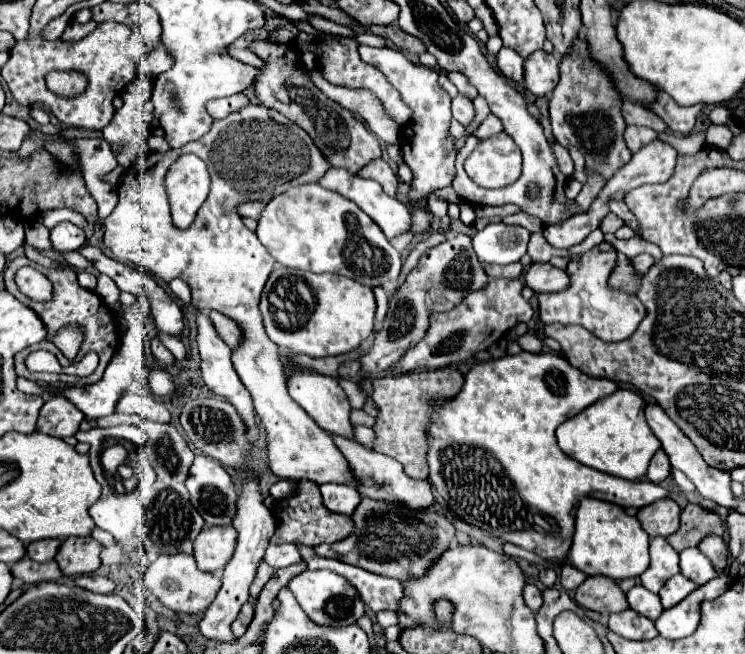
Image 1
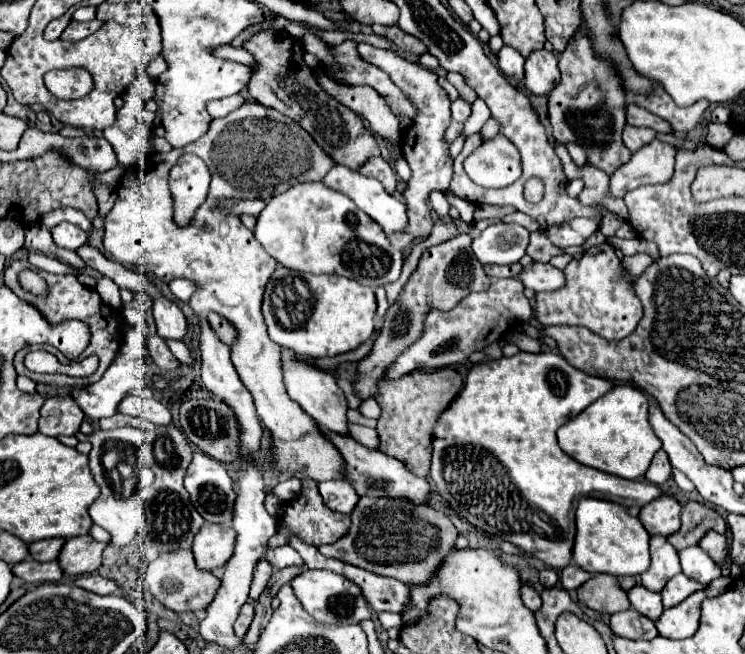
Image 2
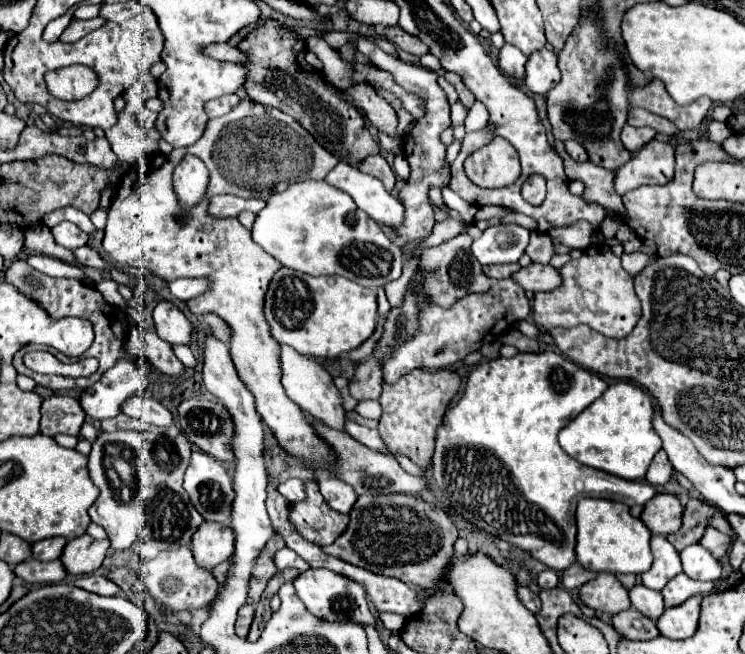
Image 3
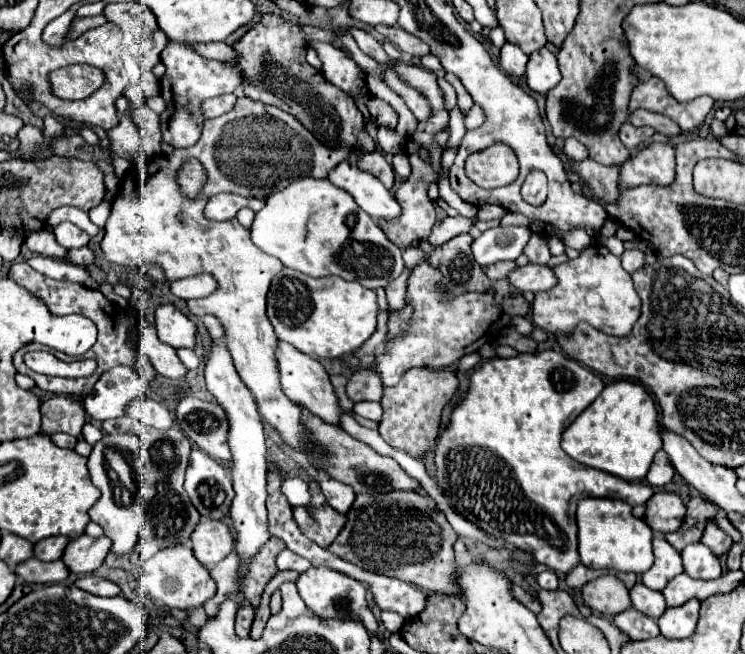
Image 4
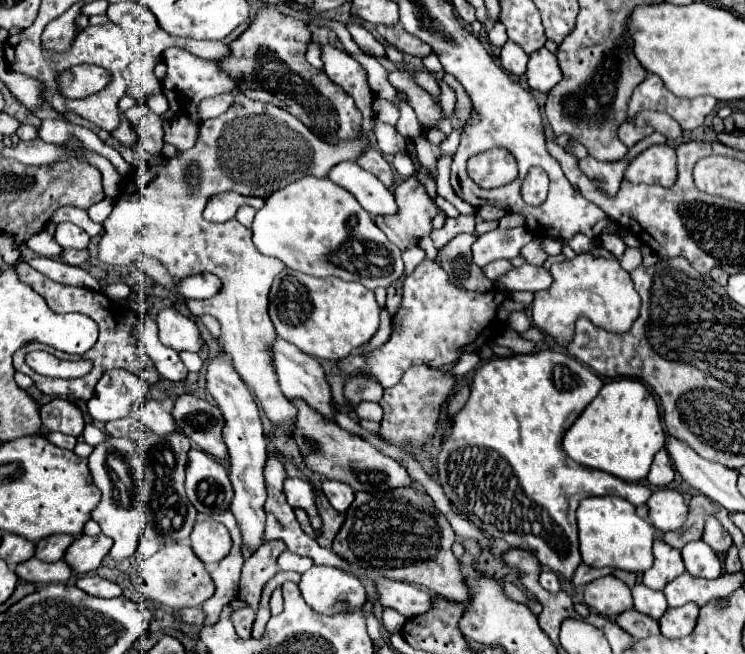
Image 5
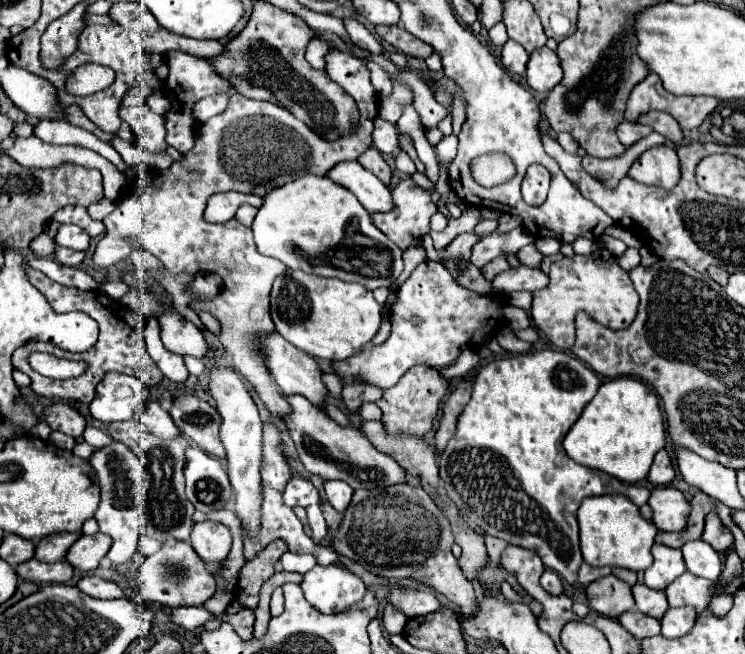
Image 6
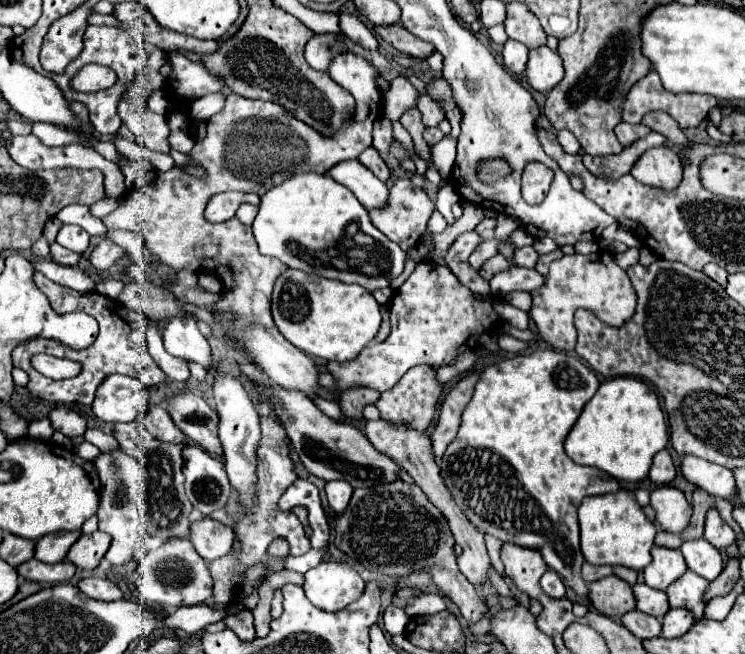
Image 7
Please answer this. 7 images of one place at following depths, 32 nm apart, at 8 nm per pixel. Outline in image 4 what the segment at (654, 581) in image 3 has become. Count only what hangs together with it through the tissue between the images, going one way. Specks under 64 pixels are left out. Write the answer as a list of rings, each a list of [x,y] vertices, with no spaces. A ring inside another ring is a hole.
[[[662,536],[654,538],[654,566],[642,574],[642,582],[652,590],[662,590],[674,576],[684,572],[680,552],[674,550]]]

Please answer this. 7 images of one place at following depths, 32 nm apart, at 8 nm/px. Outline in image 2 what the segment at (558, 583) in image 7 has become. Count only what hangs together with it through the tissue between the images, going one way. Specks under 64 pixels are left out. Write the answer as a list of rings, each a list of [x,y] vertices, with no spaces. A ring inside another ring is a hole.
[[[546,568],[540,572],[540,584],[544,588],[554,588],[558,584],[558,572],[552,568]]]

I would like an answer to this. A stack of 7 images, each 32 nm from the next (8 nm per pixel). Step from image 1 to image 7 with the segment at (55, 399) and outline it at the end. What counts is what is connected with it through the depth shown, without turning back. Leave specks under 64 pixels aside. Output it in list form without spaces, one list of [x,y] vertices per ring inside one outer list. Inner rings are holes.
[[[58,406],[50,412],[48,418],[52,422],[52,428],[62,432],[68,438],[78,438],[78,436],[84,436],[84,432],[86,432],[86,420],[70,408]]]

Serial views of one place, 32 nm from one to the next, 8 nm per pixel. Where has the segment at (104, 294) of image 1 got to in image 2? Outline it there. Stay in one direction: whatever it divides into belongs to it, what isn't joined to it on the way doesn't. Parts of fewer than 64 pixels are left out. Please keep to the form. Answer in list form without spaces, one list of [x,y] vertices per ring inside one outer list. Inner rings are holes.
[[[104,276],[104,280],[98,280],[96,284],[96,292],[102,296],[102,300],[114,308],[122,308],[122,300],[120,300],[120,288],[116,286],[116,282],[112,282],[110,278]]]

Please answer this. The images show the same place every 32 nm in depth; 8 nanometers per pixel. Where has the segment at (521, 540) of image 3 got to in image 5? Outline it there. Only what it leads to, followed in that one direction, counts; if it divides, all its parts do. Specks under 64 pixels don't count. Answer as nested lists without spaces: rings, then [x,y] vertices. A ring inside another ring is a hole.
[[[540,350],[510,358],[492,358],[476,370],[472,394],[466,406],[454,416],[452,434],[440,446],[436,458],[438,480],[444,494],[466,522],[492,538],[506,540],[510,546],[534,552],[544,566],[560,572],[566,580],[572,580],[572,572],[576,572],[582,562],[576,526],[578,502],[586,496],[606,496],[616,492],[634,506],[640,506],[646,504],[652,494],[651,489],[642,484],[628,484],[608,472],[586,468],[568,458],[562,450],[562,436],[596,398],[600,388],[602,380],[588,366],[564,352]]]

